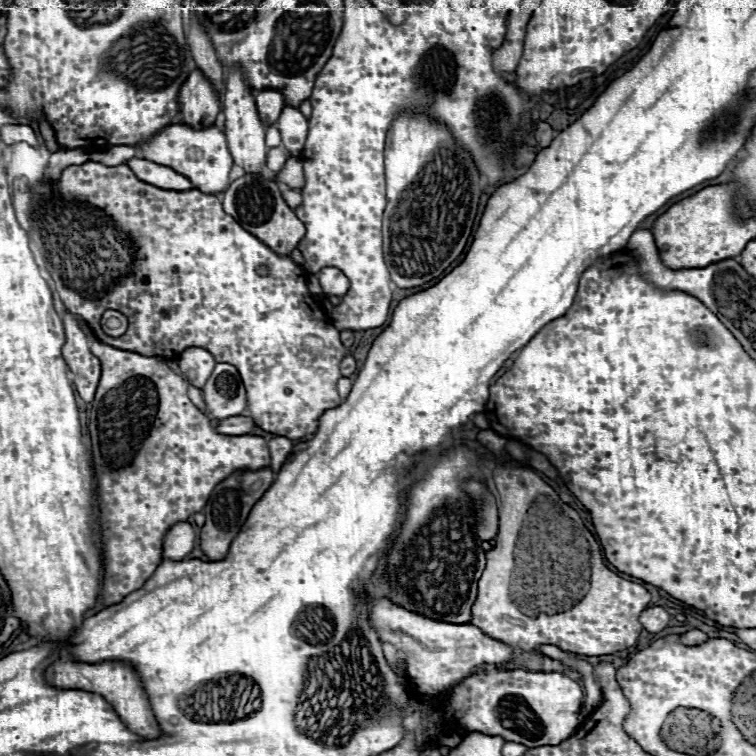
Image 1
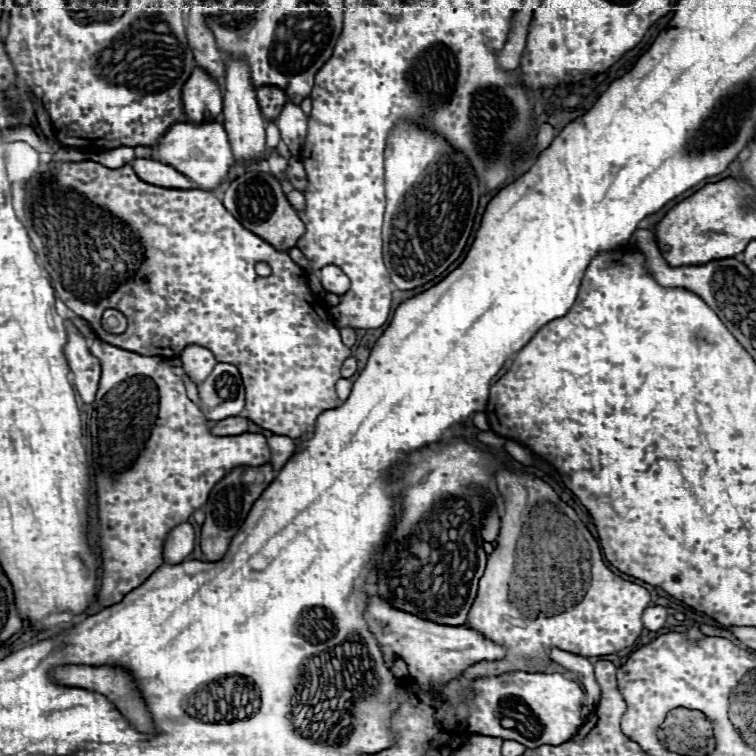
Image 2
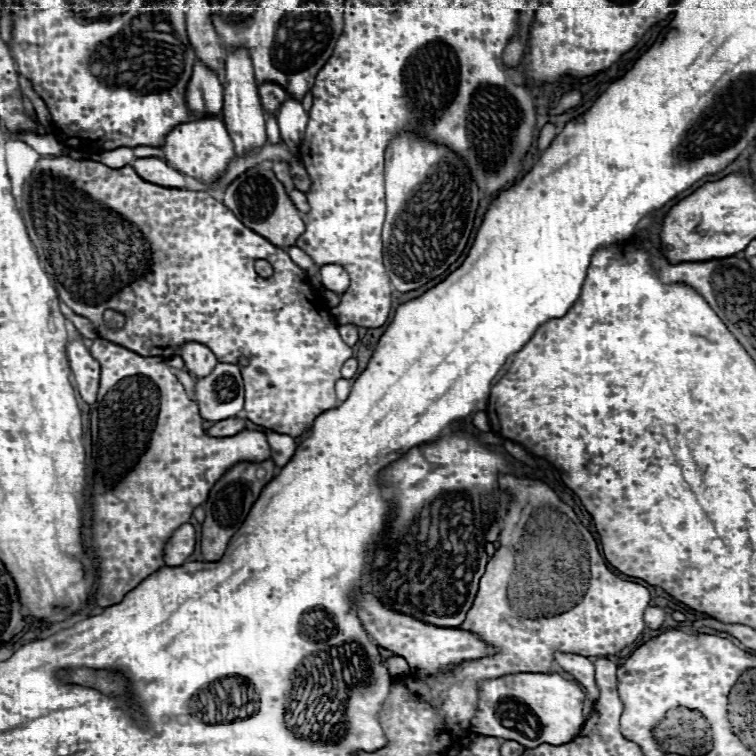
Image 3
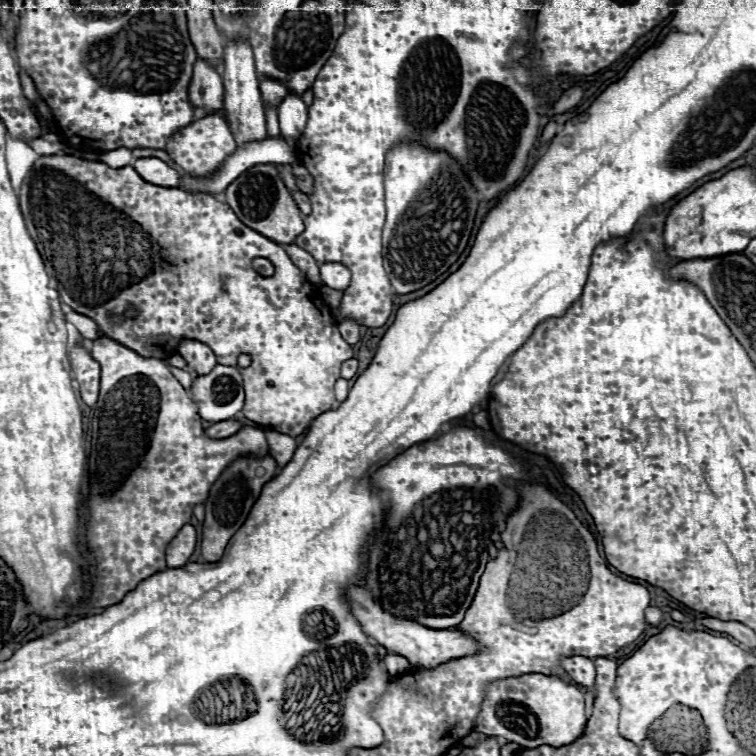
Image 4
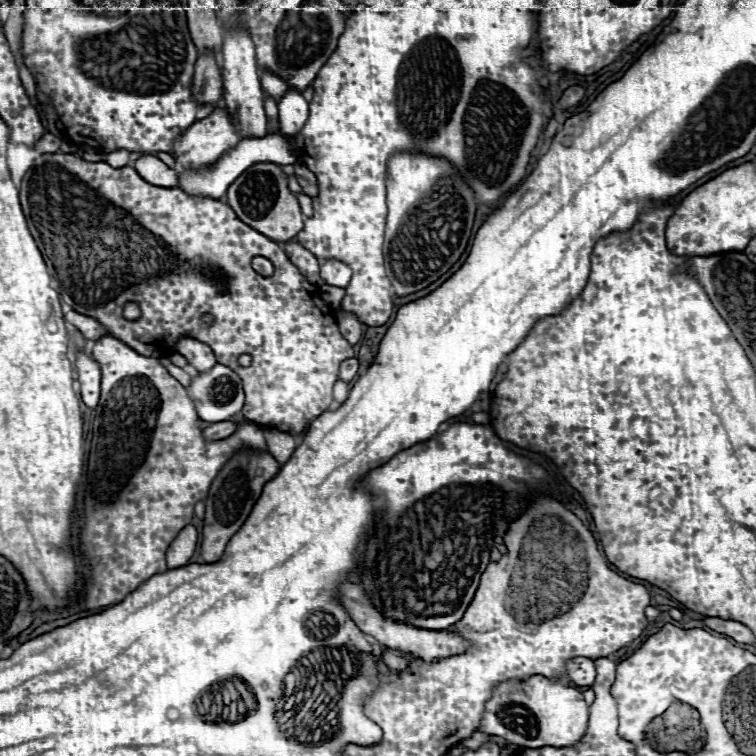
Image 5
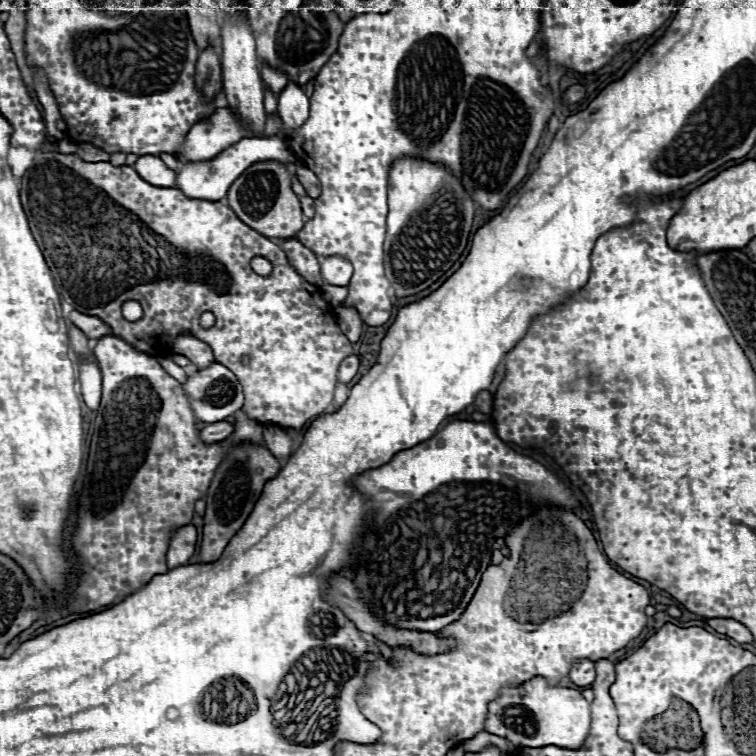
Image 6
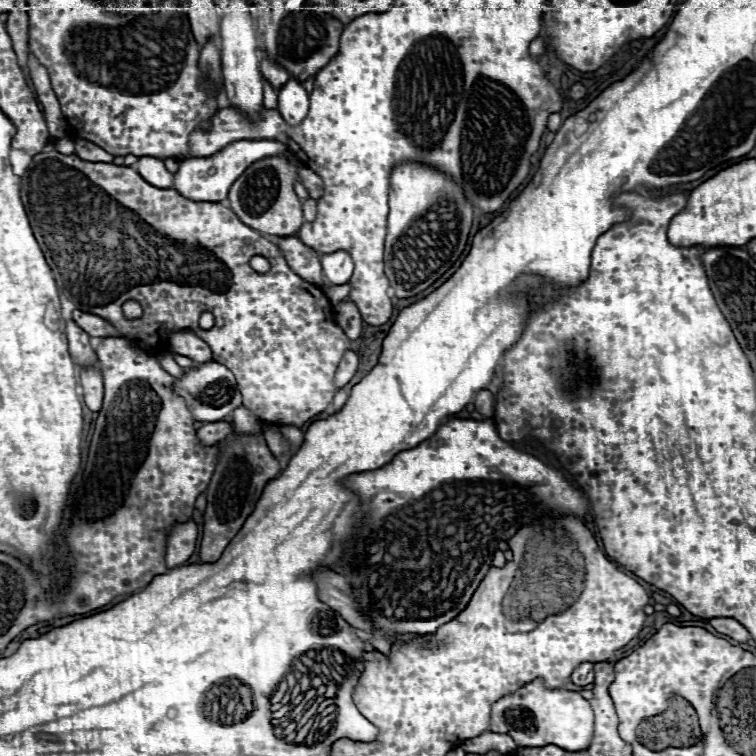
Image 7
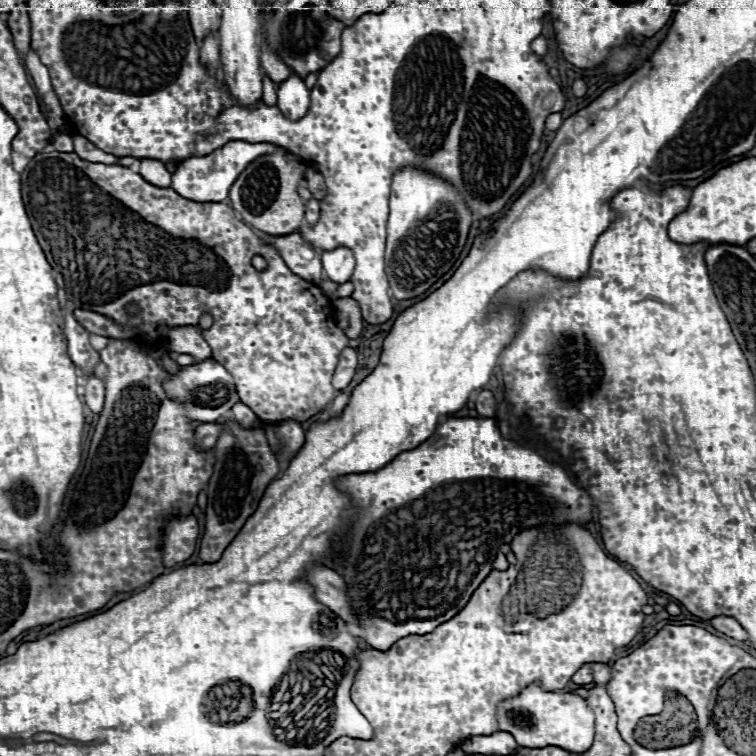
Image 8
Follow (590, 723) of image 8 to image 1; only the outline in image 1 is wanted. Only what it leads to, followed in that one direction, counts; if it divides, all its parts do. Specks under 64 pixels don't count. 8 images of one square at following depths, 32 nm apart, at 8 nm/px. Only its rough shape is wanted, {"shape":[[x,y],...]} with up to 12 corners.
{"shape":[[560,672],[466,678],[448,710],[528,748],[568,740],[584,692]]}

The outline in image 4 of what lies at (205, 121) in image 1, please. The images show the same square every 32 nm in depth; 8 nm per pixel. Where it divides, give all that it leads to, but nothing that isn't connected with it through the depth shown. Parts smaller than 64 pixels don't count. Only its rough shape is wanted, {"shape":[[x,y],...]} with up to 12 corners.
{"shape":[[196,60],[188,94],[196,108],[222,108],[214,64]]}

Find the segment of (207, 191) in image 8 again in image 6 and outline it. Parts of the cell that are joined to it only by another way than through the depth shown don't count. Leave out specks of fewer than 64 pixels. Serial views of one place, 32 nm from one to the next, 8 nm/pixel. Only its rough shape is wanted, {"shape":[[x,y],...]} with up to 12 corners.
{"shape":[[244,138],[220,156],[182,164],[176,188],[222,200],[254,162],[294,162],[280,138]]}

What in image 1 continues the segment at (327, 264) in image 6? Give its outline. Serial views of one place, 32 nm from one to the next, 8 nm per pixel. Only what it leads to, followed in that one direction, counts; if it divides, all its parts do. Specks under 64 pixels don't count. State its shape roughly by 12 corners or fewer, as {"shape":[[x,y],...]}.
{"shape":[[334,266],[320,270],[328,296],[344,296],[348,278]]}

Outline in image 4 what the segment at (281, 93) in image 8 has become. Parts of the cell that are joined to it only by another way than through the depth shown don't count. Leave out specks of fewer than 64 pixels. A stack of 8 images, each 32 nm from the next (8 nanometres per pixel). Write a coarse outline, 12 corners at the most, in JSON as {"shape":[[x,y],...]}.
{"shape":[[290,92],[278,106],[282,138],[294,146],[308,108]]}

